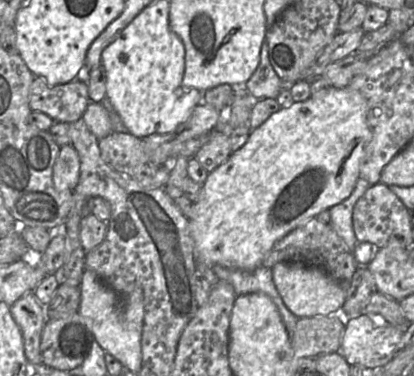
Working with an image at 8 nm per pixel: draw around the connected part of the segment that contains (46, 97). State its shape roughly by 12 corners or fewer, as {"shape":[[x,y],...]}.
{"shape":[[85,76],[56,86],[34,77],[31,111],[56,123],[79,120]]}

